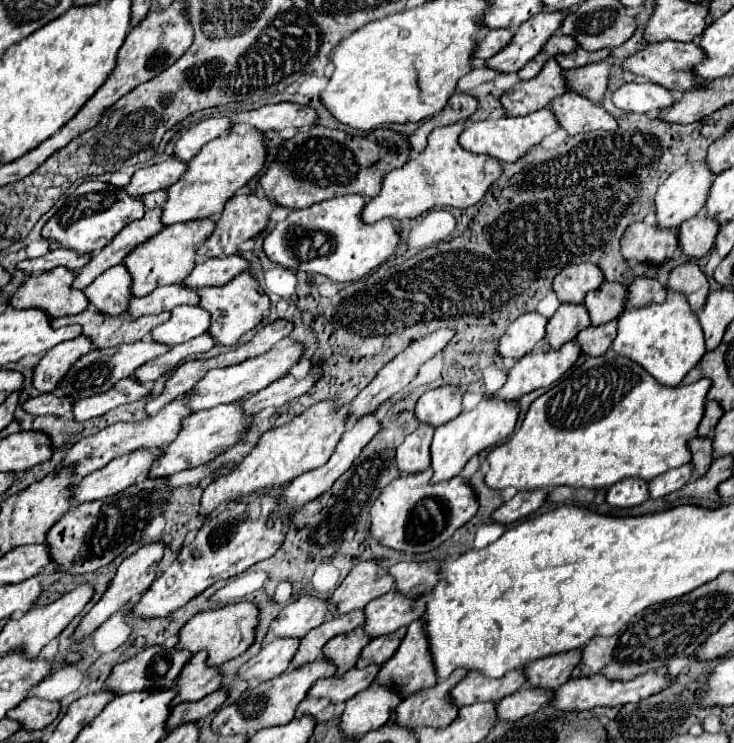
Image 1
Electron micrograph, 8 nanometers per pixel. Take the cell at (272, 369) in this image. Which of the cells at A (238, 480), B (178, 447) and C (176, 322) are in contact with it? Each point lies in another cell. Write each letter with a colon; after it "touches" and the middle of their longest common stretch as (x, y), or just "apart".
A: apart
B: touches (215, 406)
C: apart

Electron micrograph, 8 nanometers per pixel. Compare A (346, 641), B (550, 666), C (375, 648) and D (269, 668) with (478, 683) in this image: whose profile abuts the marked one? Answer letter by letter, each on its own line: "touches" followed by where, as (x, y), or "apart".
A: apart
B: touches (525, 674)
C: apart
D: apart

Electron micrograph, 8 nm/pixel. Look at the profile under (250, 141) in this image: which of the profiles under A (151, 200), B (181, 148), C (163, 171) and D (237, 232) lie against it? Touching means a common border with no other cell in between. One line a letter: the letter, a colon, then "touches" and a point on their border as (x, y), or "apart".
A: touches (165, 197)
B: touches (205, 144)
C: touches (179, 177)
D: touches (227, 201)

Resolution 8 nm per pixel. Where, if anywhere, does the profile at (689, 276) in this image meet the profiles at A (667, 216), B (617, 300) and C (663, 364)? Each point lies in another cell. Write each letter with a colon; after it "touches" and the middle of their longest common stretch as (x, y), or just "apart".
A: apart
B: apart
C: touches (687, 299)

